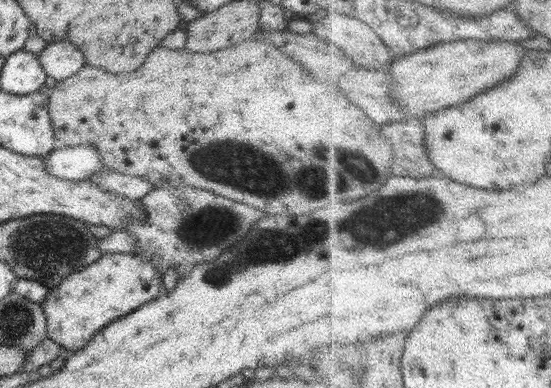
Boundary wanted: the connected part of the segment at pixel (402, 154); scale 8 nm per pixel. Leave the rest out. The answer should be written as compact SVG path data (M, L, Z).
M420 118L384 126L382 134L396 150L394 156L396 174L408 174L421 179L439 173L437 166L429 157L426 126Z

